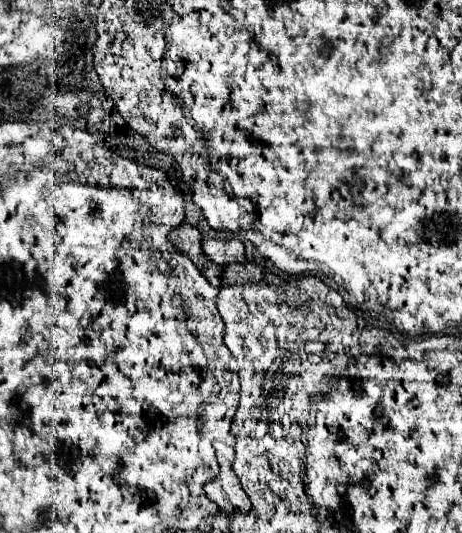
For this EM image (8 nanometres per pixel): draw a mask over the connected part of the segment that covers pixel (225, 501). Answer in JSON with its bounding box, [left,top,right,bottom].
[205,449,251,513]

